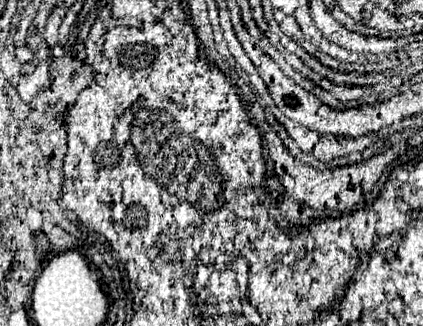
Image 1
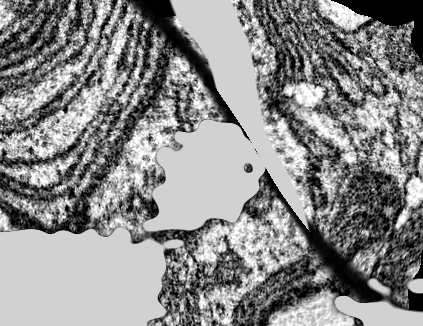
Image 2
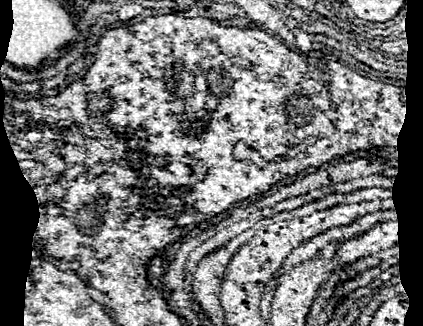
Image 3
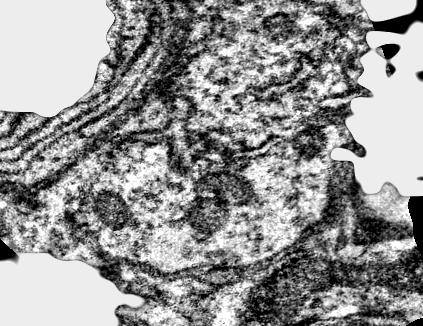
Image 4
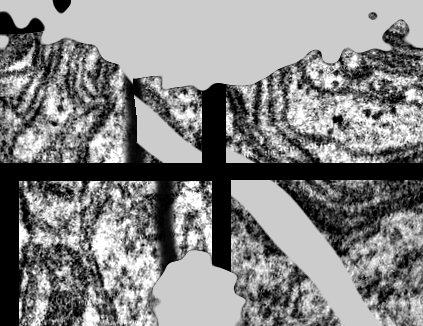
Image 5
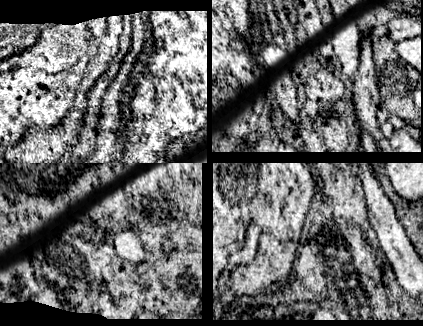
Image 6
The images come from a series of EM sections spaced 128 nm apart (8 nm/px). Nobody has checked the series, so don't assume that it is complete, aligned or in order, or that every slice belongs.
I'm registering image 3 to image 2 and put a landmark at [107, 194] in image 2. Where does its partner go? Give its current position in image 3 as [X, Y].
[185, 212]

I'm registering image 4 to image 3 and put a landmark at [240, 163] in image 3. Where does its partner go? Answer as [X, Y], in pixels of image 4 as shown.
[153, 144]

